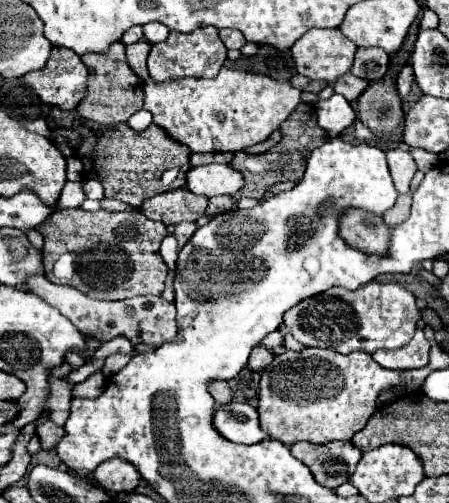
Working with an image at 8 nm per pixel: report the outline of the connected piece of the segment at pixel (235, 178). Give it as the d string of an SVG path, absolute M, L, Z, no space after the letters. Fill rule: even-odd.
M204 164L194 166L186 174L186 186L194 194L218 196L218 194L236 194L242 188L242 174L232 170L228 164Z

